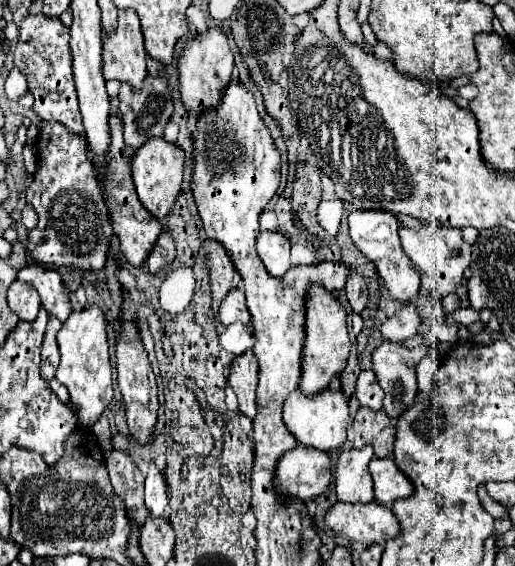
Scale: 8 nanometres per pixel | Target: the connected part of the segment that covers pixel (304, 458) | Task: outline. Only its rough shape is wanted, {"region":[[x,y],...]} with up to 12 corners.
{"region":[[302,446],[282,454],[276,492],[288,502],[328,490],[330,456]]}

